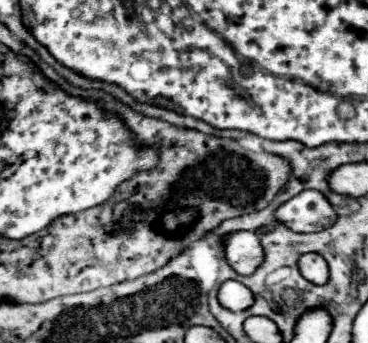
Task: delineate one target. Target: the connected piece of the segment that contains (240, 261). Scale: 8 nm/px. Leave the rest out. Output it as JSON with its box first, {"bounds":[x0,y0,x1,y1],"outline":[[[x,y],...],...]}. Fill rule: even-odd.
{"bounds":[224,231,264,275],"outline":[[[238,231],[224,237],[224,257],[228,265],[240,275],[252,275],[264,261],[258,233]]]}

